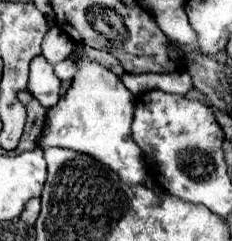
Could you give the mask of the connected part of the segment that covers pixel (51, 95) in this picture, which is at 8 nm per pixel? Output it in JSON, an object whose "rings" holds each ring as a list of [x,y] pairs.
{"rings":[[[36,56],[30,62],[28,90],[40,100],[40,104],[44,104],[44,108],[52,108],[60,100],[60,78],[44,56]]]}

